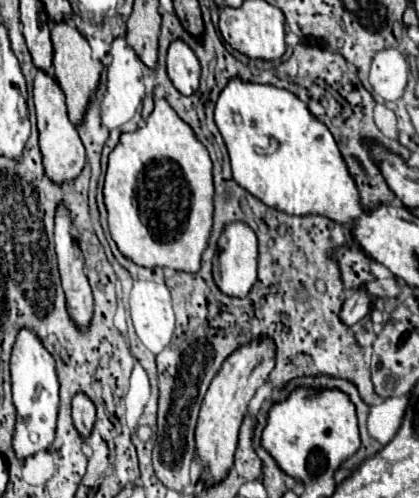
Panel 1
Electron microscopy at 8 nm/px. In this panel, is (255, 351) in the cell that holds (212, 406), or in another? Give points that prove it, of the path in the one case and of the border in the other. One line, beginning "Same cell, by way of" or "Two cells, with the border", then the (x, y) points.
Same cell, by way of (218, 403), (233, 380)

